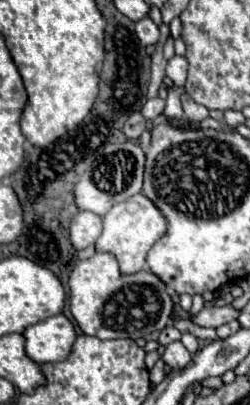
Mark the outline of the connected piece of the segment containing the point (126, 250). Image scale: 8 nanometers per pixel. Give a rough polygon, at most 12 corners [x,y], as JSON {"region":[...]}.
{"region":[[143,193],[109,209],[97,251],[145,269],[167,219]]}

